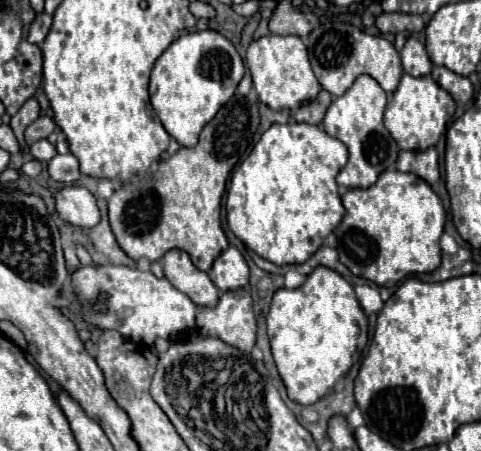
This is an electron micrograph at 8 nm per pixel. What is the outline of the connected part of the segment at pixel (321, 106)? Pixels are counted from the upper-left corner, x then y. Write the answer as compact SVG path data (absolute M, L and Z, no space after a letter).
M321 91L317 95L317 99L305 107L299 107L295 113L293 113L293 119L297 123L309 123L309 125L321 125L323 123L323 117L331 105L331 95L327 91Z

